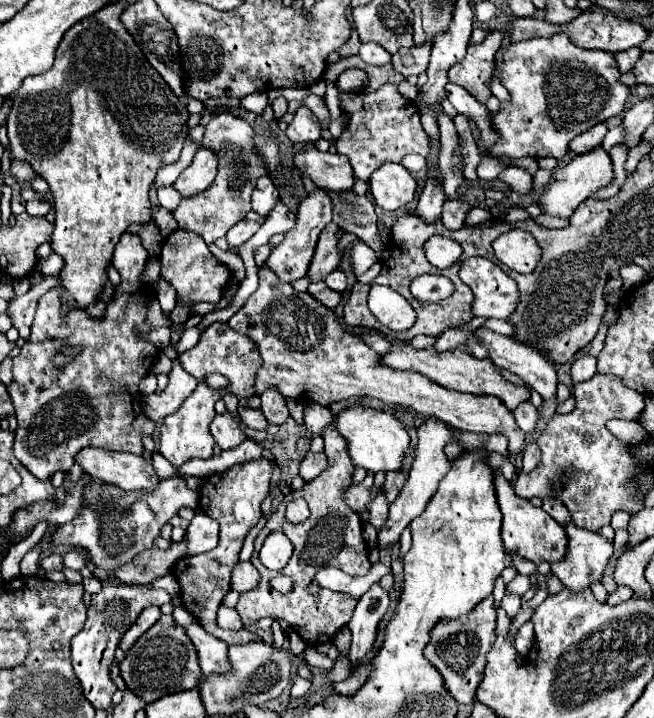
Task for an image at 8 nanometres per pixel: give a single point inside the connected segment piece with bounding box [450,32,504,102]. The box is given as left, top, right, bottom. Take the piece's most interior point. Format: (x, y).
(473, 73)

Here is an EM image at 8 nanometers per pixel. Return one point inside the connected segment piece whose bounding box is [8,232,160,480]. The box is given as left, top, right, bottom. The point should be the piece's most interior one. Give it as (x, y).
(94, 400)

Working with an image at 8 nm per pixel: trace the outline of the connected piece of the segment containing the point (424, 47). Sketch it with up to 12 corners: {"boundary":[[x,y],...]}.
{"boundary":[[430,42],[392,54],[392,66],[408,78],[426,70]]}

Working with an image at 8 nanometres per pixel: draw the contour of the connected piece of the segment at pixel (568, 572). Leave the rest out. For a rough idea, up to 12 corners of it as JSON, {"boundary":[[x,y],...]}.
{"boundary":[[568,522],[566,556],[552,564],[580,592],[602,578],[614,544]]}

